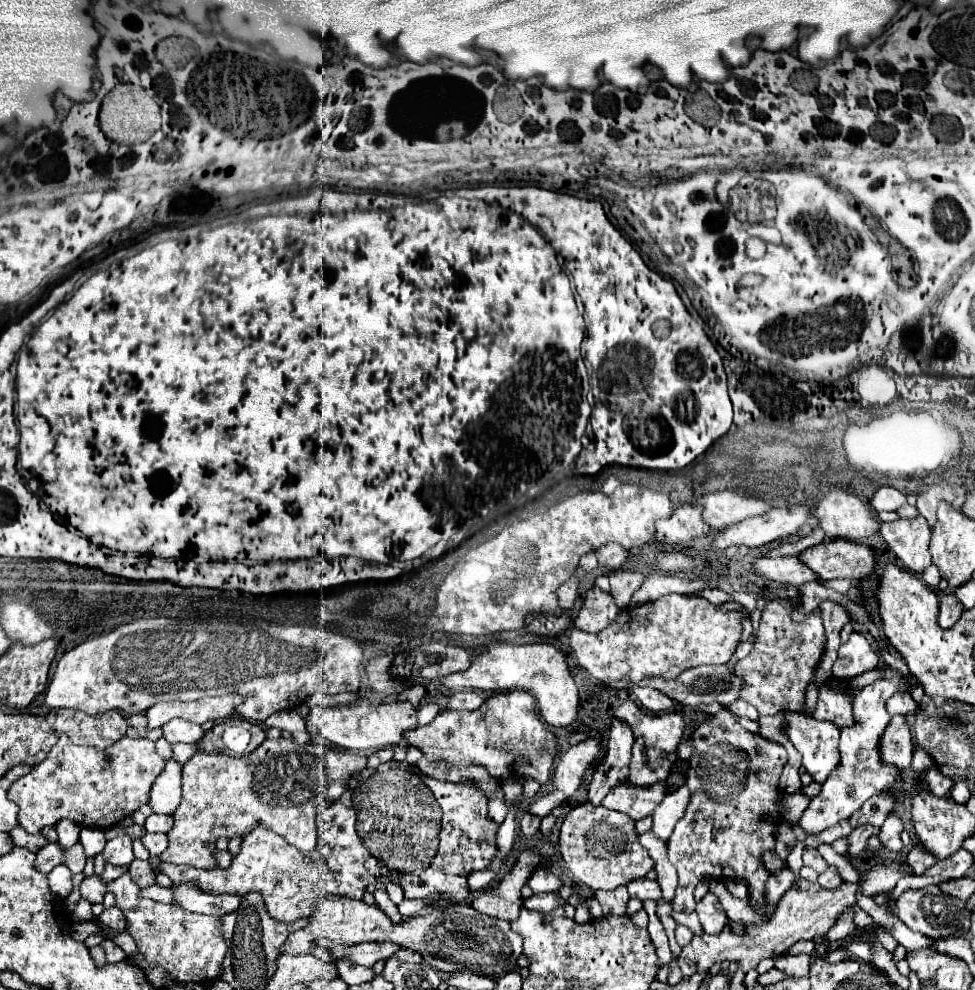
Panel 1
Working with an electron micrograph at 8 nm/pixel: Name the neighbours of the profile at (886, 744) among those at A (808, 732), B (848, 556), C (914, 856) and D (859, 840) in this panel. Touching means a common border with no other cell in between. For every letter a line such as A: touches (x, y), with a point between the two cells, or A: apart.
A: apart
B: apart
C: apart
D: apart

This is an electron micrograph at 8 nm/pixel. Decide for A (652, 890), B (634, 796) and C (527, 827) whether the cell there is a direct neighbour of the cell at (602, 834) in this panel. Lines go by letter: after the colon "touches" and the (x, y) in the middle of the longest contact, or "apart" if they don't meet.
A: touches (635, 879)
B: touches (618, 811)
C: apart

